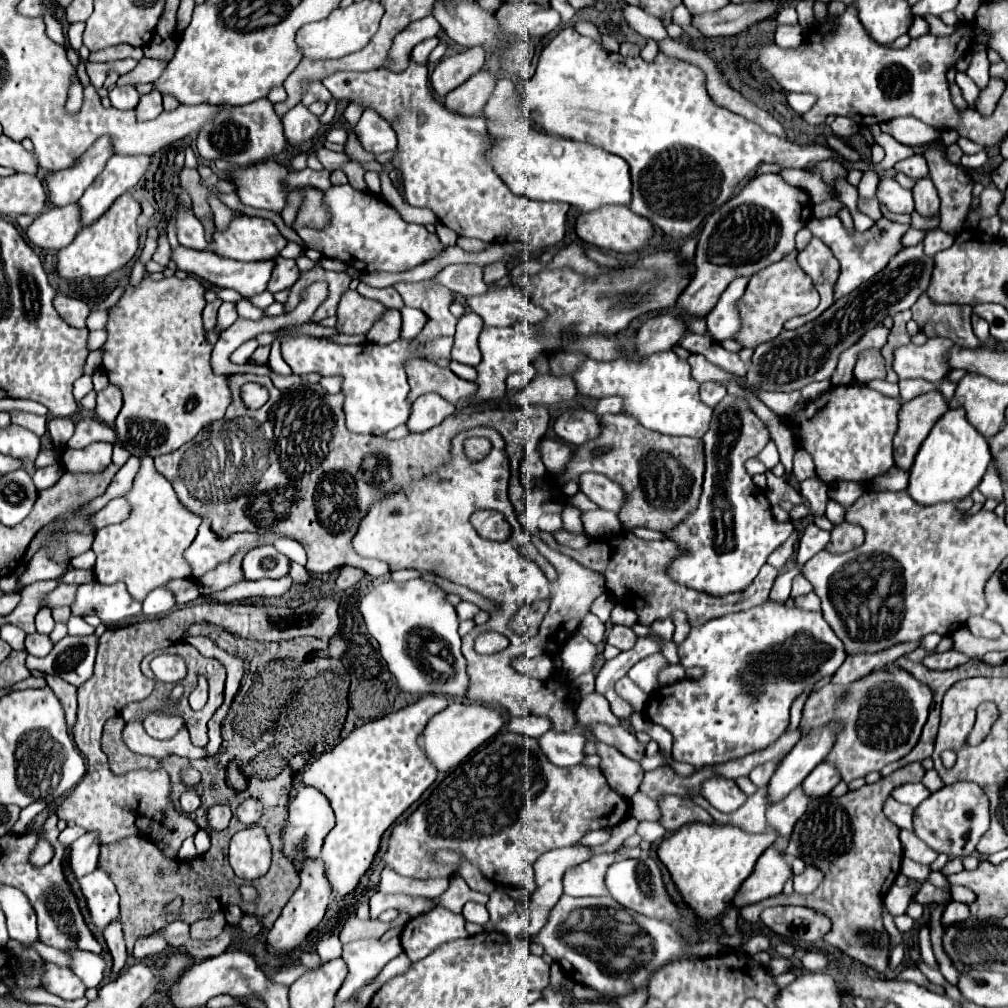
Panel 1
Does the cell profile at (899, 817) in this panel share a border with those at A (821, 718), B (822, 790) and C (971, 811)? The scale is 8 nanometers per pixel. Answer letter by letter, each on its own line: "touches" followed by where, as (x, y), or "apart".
A: apart
B: apart
C: touches (911, 819)

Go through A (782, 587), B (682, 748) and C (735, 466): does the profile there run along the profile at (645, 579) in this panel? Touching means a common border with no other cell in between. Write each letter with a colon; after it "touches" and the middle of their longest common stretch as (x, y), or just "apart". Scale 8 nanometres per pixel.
A: touches (773, 585)
B: touches (728, 614)
C: touches (706, 592)

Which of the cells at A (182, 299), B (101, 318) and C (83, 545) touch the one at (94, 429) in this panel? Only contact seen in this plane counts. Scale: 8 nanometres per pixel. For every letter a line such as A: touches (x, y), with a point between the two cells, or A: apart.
A: touches (116, 433)
B: apart
C: apart

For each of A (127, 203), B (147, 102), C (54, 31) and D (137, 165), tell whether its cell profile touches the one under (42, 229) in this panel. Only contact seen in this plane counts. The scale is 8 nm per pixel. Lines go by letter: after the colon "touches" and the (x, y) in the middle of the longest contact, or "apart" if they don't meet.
A: touches (70, 242)
B: apart
C: apart
D: touches (78, 215)

